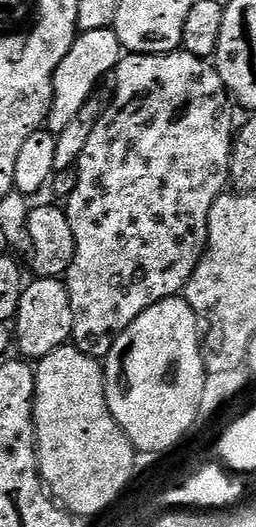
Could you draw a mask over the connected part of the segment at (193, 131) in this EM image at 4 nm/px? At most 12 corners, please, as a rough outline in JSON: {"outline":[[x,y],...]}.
{"outline":[[126,53],[63,206],[71,342],[189,283],[227,186],[212,61]]}

